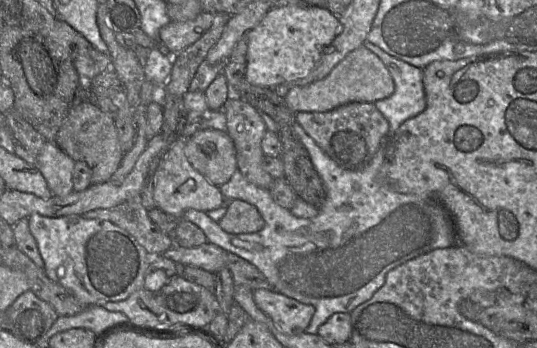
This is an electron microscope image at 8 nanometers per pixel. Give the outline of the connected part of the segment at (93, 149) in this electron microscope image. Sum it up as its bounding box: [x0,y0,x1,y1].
[54,99,123,184]

